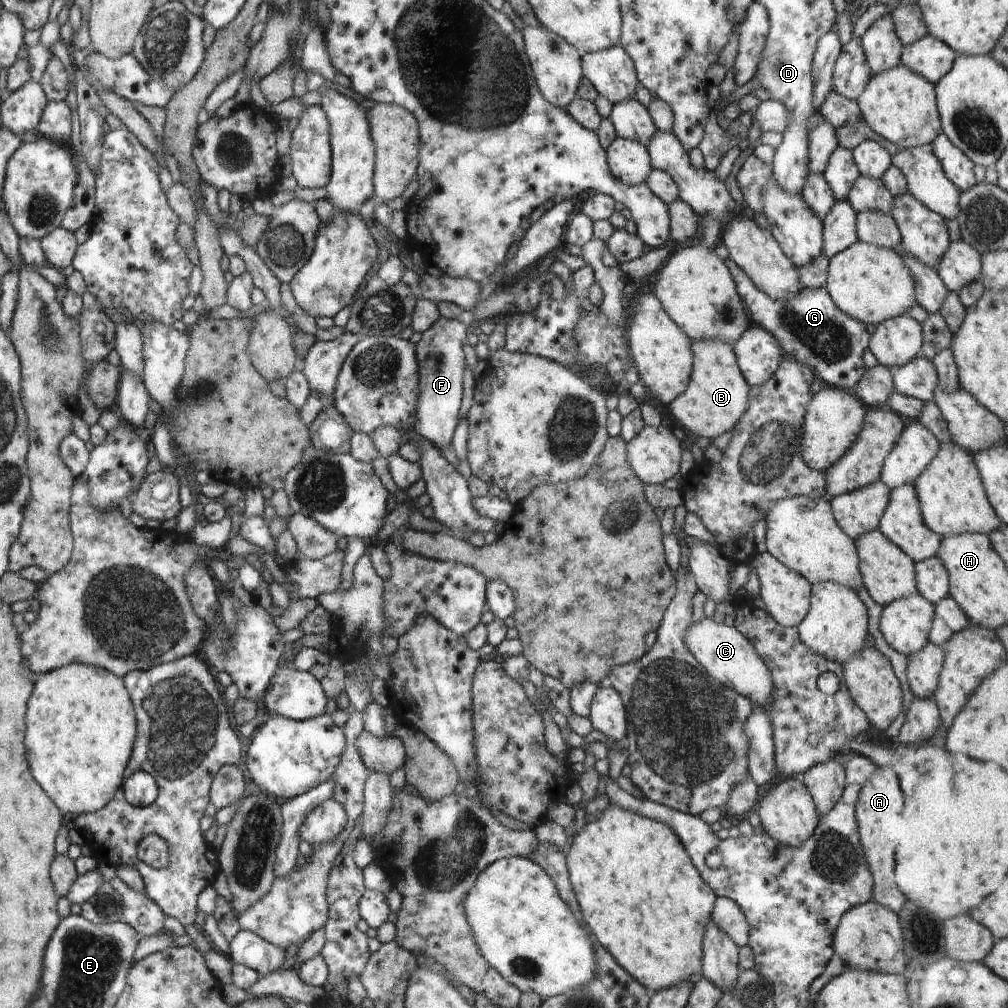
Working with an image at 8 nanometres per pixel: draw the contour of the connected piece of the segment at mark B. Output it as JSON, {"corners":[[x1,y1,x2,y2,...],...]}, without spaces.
{"corners":[[706,339,691,343,693,367,686,390,670,404,672,416,688,432,700,438,714,440,734,428,748,410,750,387,739,369,733,346,722,341]]}

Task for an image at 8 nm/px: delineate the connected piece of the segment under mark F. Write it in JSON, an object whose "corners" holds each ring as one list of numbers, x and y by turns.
{"corners":[[464,311,454,318,438,317,432,326,422,333,421,340,415,344,417,349,417,361,420,363,420,400,417,404,417,422,412,431,418,437,425,439,425,442,450,442,458,414,460,414,460,402,462,402,462,370,464,370,464,354,462,354,462,344,466,340,466,328,468,324,475,320,472,311]]}

